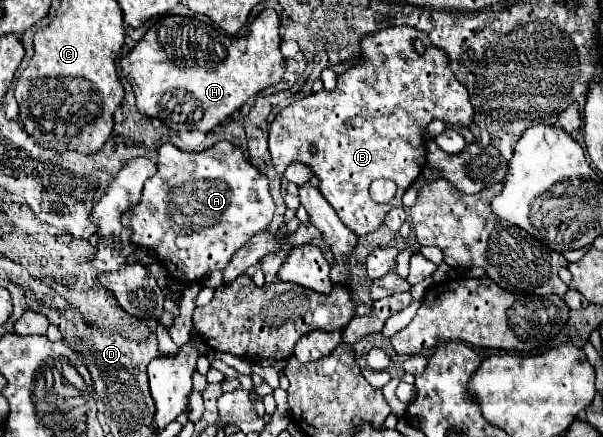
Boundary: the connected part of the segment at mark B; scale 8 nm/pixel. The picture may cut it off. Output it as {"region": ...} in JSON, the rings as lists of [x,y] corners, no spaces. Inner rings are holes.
{"region":[[[394,25],[394,27],[388,27],[388,29],[380,29],[380,31],[362,35],[362,39],[360,39],[360,51],[362,51],[362,53],[360,53],[360,57],[356,59],[356,63],[354,63],[350,69],[346,69],[344,73],[338,75],[338,85],[336,85],[336,89],[332,89],[332,91],[322,89],[322,91],[318,91],[318,93],[312,93],[312,95],[308,95],[306,99],[294,101],[292,105],[284,107],[284,109],[276,115],[276,119],[270,123],[270,153],[272,153],[274,169],[276,169],[278,173],[286,171],[286,167],[288,167],[292,161],[300,161],[300,163],[310,165],[312,171],[314,171],[314,175],[320,179],[320,193],[322,193],[322,195],[326,197],[326,201],[334,207],[334,211],[338,213],[338,217],[342,219],[342,223],[344,223],[350,231],[354,231],[356,235],[368,235],[368,233],[376,231],[376,229],[384,223],[384,217],[386,217],[386,213],[388,213],[390,209],[402,207],[402,195],[404,195],[404,191],[420,177],[420,173],[422,173],[422,169],[424,169],[424,165],[426,165],[426,141],[424,141],[424,129],[426,129],[426,125],[428,125],[430,121],[434,121],[434,119],[440,119],[440,121],[446,121],[446,123],[450,123],[450,125],[470,127],[470,125],[474,123],[474,109],[472,109],[472,105],[470,105],[470,95],[468,95],[466,87],[460,87],[460,81],[456,79],[456,75],[454,75],[452,69],[450,69],[450,57],[446,57],[446,51],[442,51],[442,49],[438,49],[438,47],[432,45],[432,41],[428,39],[428,33],[424,33],[424,31],[420,31],[420,29],[414,29],[414,27],[410,27],[410,25]],[[414,39],[422,39],[422,41],[424,41],[424,45],[426,45],[426,53],[424,53],[424,55],[414,53],[414,49],[412,49],[412,41],[414,41]],[[310,143],[316,143],[316,149],[318,149],[316,155],[310,153]],[[374,179],[390,179],[390,181],[394,181],[396,187],[398,187],[396,199],[392,199],[388,205],[378,205],[378,203],[374,203],[372,197],[370,197],[370,193],[368,193],[368,187],[370,187],[370,183],[372,183]]]}

